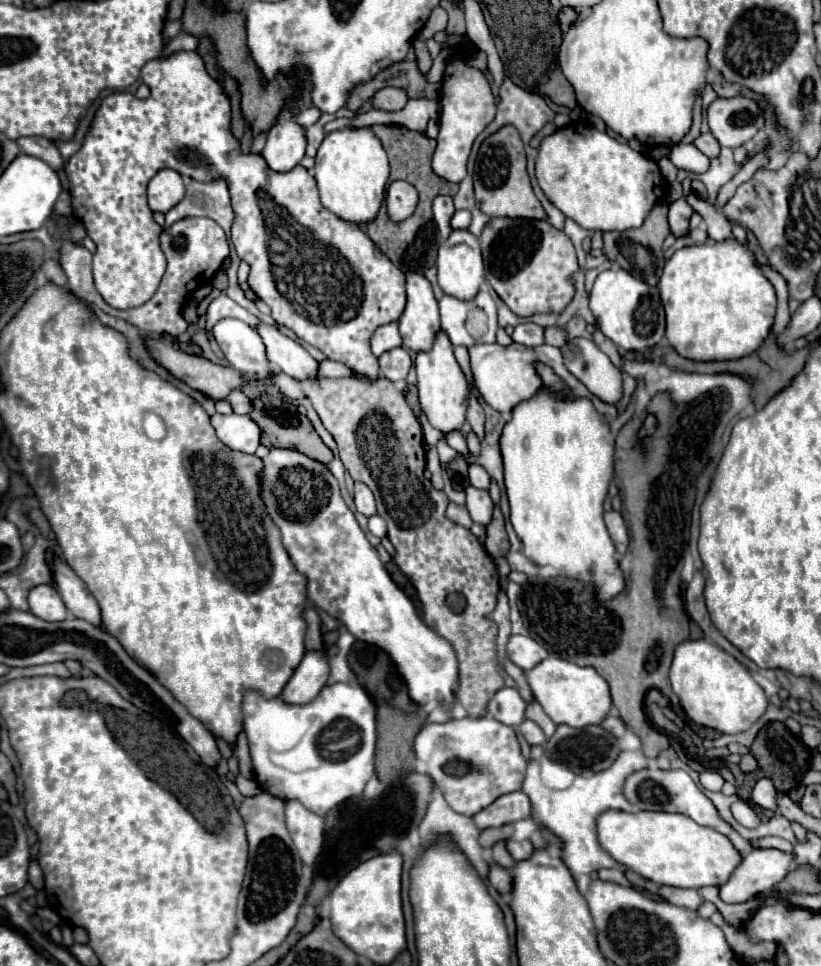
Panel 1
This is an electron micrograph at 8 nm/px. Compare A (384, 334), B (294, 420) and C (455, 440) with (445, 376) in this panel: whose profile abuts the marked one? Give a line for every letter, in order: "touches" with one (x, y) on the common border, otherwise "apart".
A: apart
B: apart
C: touches (452, 431)

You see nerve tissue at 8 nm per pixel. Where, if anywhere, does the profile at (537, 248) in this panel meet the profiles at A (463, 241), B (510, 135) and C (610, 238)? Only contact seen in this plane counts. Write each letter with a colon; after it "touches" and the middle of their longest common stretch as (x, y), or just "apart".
A: touches (482, 260)
B: touches (519, 217)
C: apart

